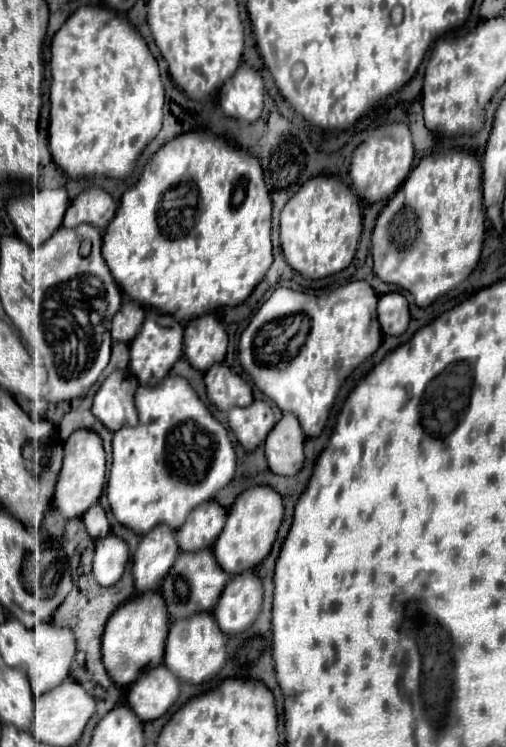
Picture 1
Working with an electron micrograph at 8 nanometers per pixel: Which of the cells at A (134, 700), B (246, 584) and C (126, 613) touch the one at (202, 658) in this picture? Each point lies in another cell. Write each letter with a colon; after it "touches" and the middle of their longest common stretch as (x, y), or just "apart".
A: touches (172, 673)
B: touches (219, 626)
C: touches (165, 642)

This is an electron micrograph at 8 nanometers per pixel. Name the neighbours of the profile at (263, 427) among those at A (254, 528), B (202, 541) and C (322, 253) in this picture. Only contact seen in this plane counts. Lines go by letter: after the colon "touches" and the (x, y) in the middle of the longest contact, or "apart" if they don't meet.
A: apart
B: apart
C: apart

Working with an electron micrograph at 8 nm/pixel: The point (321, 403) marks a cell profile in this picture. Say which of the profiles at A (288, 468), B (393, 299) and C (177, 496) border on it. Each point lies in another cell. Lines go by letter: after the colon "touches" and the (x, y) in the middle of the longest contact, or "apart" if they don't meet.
A: touches (297, 420)
B: touches (376, 316)
C: apart

